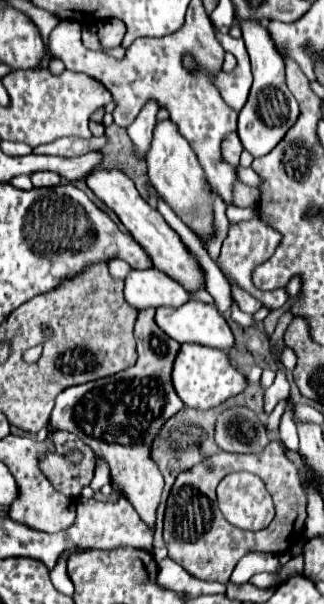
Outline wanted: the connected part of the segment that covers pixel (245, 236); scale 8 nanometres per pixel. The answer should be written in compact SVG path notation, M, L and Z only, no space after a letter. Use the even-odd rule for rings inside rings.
M260 219L231 223L227 239L223 241L221 253L217 257L217 265L219 265L219 269L223 271L223 275L227 277L229 283L239 285L251 297L255 297L257 301L261 301L265 307L271 307L271 309L279 309L279 307L283 307L287 303L287 299L289 299L287 289L275 289L275 291L261 291L261 289L257 289L251 283L251 261L263 261L263 259L267 259L275 251L275 247L279 243L281 243L281 233L275 231L273 227L267 226Z

